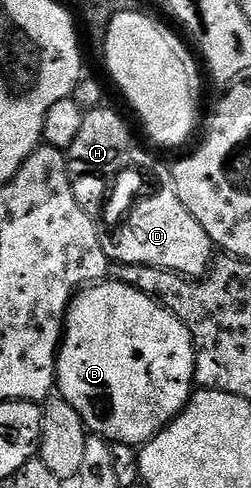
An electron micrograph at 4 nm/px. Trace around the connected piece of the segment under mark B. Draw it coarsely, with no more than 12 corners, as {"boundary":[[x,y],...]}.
{"boundary":[[152,295],[70,301],[56,391],[138,449],[195,390],[194,342]]}

